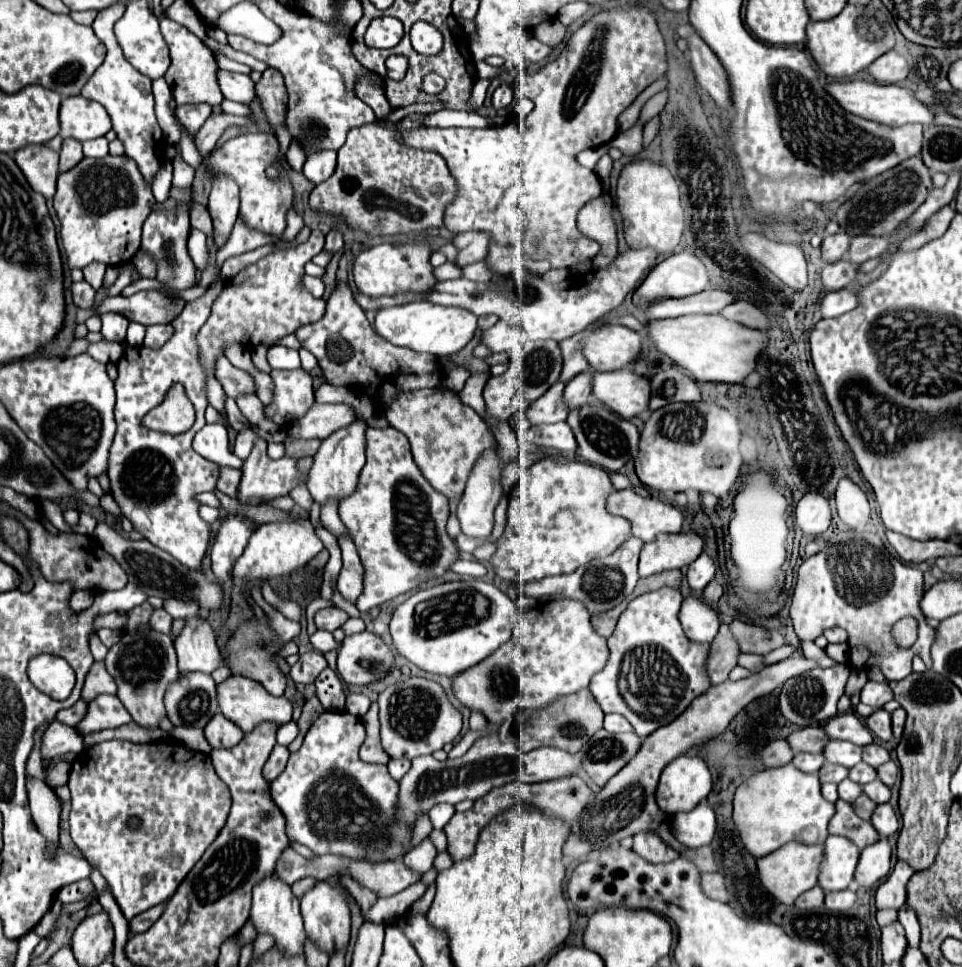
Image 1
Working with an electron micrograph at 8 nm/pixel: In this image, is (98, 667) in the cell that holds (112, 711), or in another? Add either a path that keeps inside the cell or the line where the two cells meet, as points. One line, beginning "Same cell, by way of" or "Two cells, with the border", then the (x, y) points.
Two cells, with the border (88, 703), (91, 702), (91, 700), (93, 700), (93, 698), (95, 696), (98, 696), (99, 694), (116, 695)

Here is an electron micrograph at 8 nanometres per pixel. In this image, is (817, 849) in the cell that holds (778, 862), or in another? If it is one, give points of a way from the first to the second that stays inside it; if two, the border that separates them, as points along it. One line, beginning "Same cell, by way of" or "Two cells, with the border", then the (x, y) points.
Same cell, by way of (787, 858)

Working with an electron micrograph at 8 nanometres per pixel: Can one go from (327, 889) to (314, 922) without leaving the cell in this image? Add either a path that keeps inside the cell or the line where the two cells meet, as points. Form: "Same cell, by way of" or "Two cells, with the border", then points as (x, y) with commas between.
Same cell, by way of (321, 906)

